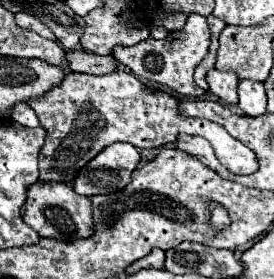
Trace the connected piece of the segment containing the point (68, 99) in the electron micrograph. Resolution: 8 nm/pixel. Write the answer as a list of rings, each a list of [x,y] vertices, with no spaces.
[[[122,69],[110,75],[66,73],[60,85],[52,87],[42,97],[28,99],[26,103],[34,109],[40,125],[48,133],[38,163],[42,183],[64,181],[70,185],[76,179],[76,173],[112,143],[124,141],[138,149],[160,148],[166,143],[174,143],[182,131],[206,137],[228,171],[246,175],[258,169],[256,155],[228,135],[222,125],[204,119],[182,119],[178,115],[176,99],[170,93],[154,93],[146,89],[142,81]]]

